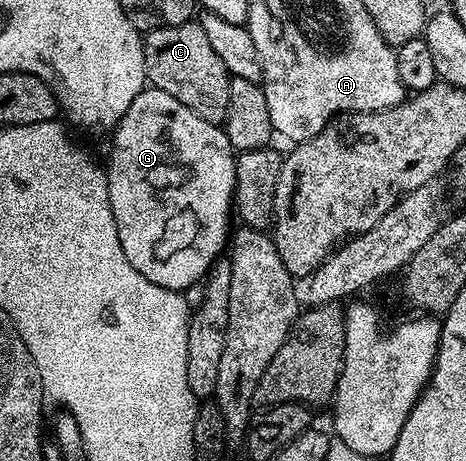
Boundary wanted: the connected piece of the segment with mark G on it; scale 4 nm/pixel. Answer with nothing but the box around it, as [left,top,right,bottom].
[106,86,236,292]

